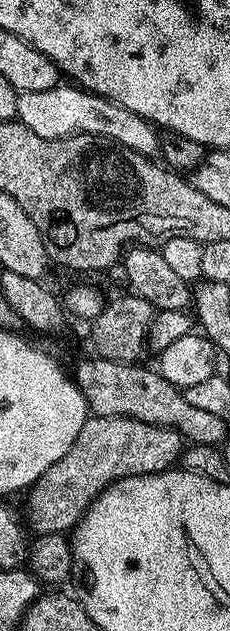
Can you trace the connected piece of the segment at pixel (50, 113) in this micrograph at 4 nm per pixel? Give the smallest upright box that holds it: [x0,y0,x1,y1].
[17,82,161,158]

